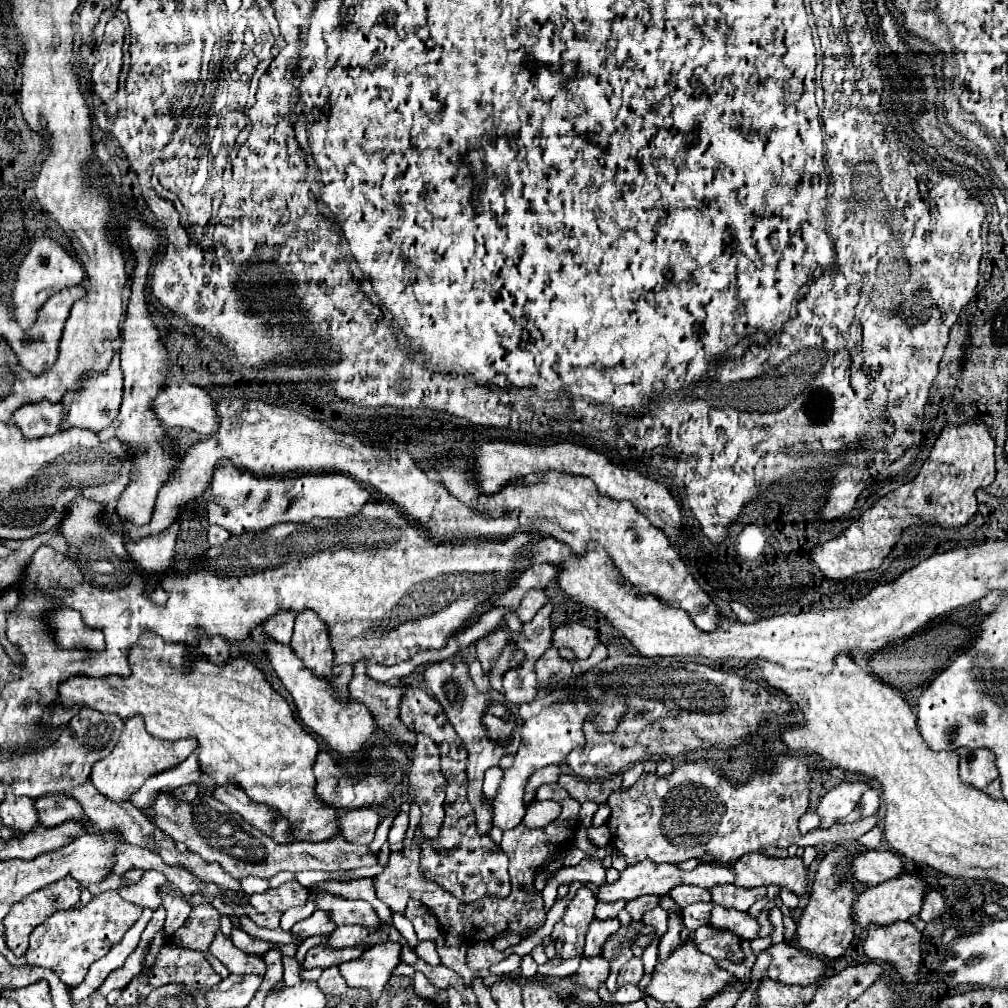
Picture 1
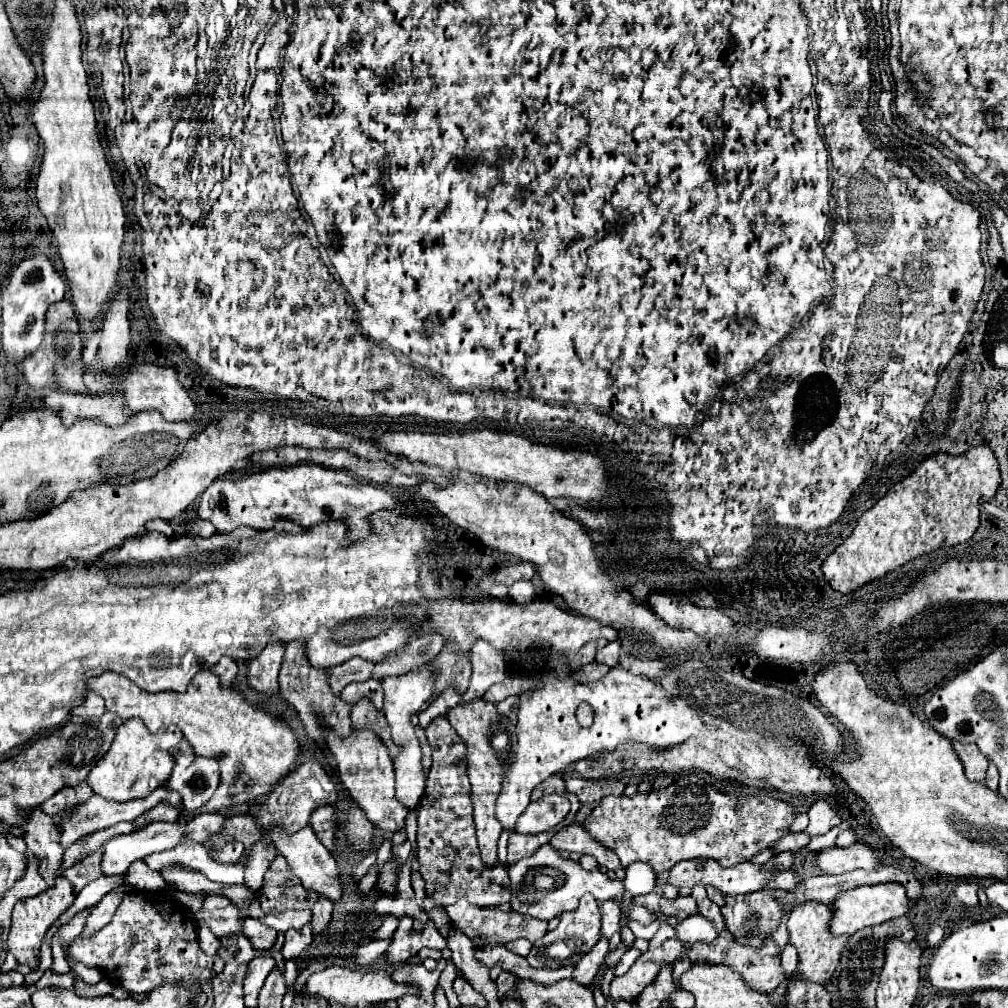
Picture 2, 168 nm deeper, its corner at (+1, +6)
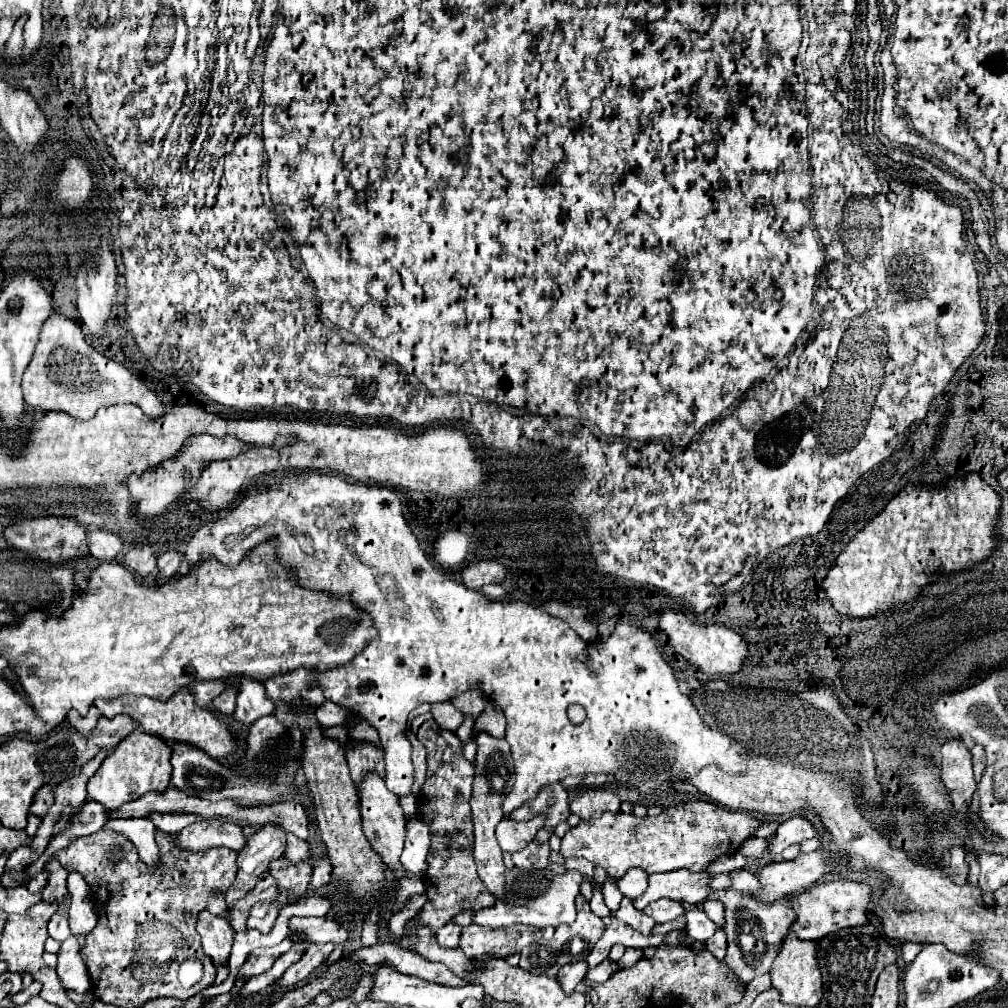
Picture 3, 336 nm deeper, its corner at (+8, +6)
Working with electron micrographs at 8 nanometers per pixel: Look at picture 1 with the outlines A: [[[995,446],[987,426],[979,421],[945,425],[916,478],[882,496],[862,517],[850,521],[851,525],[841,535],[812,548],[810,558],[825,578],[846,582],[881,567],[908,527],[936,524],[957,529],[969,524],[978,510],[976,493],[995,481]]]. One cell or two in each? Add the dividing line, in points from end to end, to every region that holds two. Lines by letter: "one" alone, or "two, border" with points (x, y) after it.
A: one

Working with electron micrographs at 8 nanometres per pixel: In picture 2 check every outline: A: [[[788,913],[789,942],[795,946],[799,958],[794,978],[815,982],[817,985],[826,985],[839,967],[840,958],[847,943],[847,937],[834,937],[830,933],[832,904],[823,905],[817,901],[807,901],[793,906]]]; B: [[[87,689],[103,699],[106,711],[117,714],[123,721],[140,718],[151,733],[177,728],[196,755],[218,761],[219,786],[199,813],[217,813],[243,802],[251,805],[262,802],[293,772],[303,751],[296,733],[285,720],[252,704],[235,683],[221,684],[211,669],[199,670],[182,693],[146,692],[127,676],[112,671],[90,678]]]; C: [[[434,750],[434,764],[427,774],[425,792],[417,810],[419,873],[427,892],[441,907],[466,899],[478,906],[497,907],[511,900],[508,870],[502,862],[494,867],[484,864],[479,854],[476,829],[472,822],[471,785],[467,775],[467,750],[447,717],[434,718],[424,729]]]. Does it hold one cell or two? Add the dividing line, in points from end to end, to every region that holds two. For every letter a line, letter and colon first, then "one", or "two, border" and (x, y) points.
A: one
B: one
C: one

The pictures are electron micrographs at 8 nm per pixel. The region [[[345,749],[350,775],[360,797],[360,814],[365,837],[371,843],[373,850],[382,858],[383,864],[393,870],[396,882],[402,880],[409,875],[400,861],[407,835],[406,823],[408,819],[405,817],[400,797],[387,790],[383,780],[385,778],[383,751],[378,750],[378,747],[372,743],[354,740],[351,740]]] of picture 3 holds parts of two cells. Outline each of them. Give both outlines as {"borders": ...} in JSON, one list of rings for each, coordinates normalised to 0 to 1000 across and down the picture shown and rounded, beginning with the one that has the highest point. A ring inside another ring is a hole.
{"borders":[[[[348,734],[343,743],[344,759],[352,781],[360,776],[361,769],[366,767],[375,768],[382,772],[382,755],[379,744],[375,744],[369,737],[354,736]]],[[[372,767],[361,769],[360,776],[354,781],[357,791],[357,808],[359,811],[359,822],[362,830],[368,836],[370,843],[379,851],[380,857],[390,863],[393,875],[405,870],[406,866],[401,863],[398,857],[397,849],[400,844],[404,828],[403,816],[400,801],[397,797],[397,791],[384,784],[381,772]]]]}

